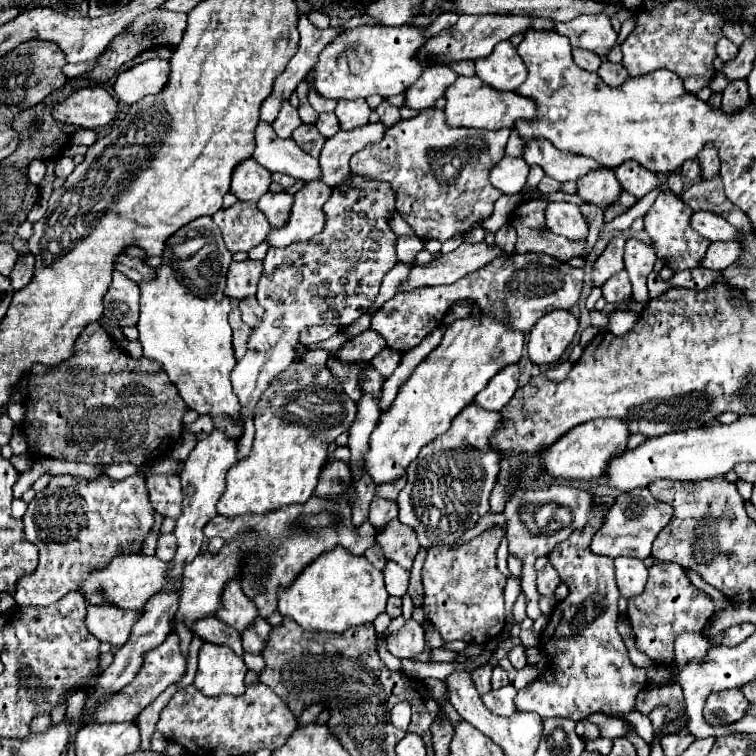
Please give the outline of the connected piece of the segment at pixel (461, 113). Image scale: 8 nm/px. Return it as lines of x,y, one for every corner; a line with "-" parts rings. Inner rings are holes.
460,76
452,86
448,86
448,90
444,92
446,98
446,106
444,106
444,114
446,114
446,124
452,128
480,128
482,130
500,130
500,126
504,128
514,128
514,120
518,118
534,118
536,116
536,102
532,98
520,96
516,92
500,92
490,88
488,84
484,84
478,76
466,78

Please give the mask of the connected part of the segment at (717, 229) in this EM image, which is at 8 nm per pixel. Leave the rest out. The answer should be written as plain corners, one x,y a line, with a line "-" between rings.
694,212
692,214
692,228
702,234
704,238
708,238
710,242
716,240
734,240
738,236
738,230
734,226
730,226
724,218
720,218
718,214
712,212

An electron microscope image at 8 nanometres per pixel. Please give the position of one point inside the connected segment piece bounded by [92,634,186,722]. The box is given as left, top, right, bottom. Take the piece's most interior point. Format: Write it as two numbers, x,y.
166,665

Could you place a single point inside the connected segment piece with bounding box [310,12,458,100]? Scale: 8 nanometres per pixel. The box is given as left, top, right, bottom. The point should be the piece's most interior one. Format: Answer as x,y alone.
391,66

